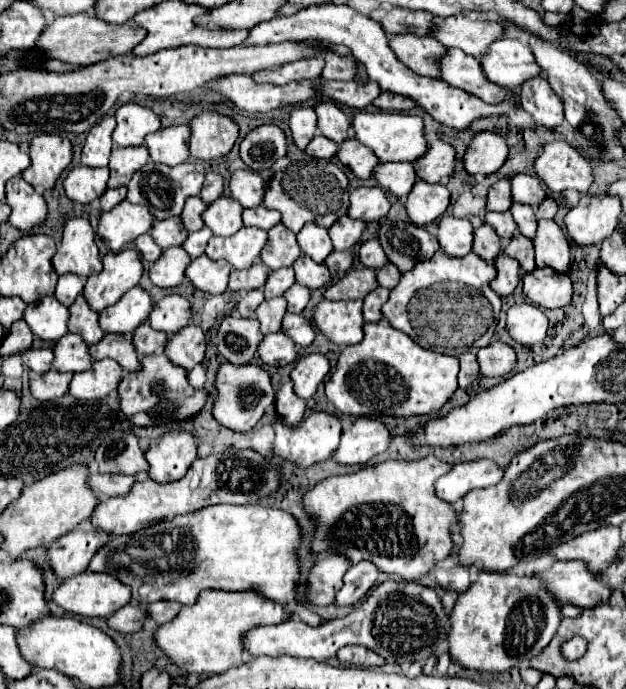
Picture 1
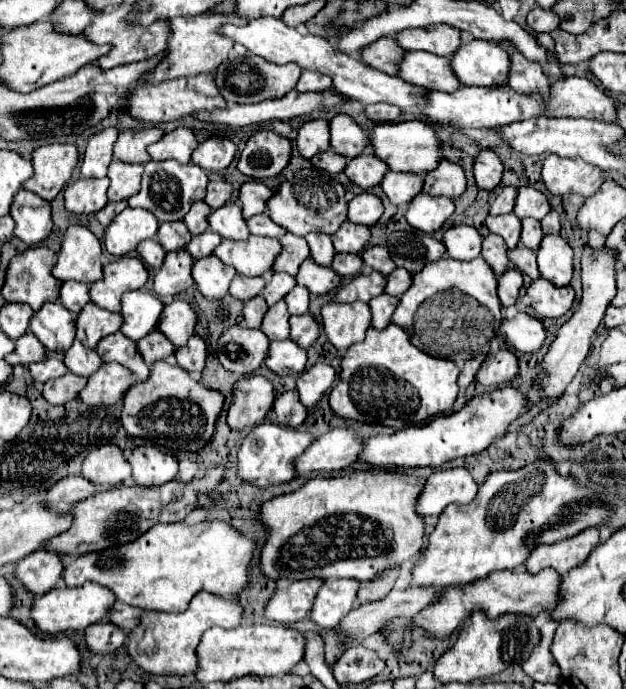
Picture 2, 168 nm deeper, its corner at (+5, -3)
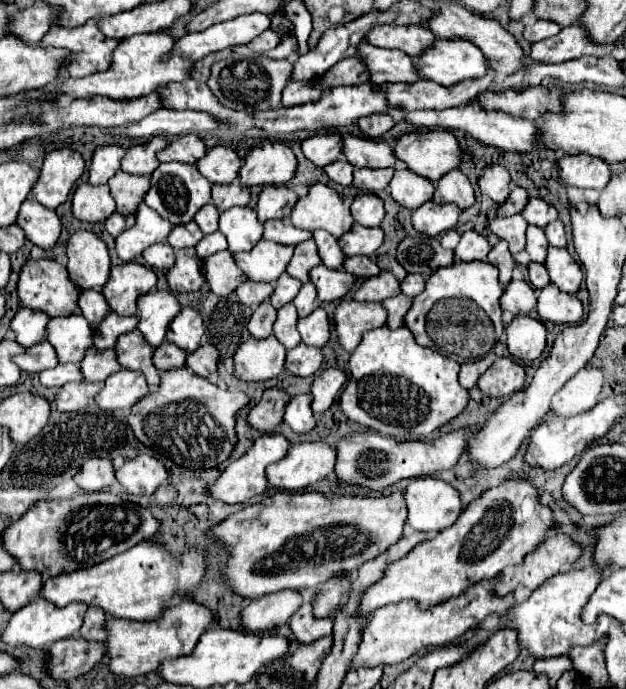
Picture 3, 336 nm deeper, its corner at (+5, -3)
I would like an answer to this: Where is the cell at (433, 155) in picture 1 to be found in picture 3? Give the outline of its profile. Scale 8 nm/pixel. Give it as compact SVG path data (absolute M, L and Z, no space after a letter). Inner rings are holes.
M453 169L451 173L445 173L445 177L441 177L435 183L433 201L439 203L439 205L443 205L443 203L455 203L461 209L471 207L475 203L471 181L459 169Z

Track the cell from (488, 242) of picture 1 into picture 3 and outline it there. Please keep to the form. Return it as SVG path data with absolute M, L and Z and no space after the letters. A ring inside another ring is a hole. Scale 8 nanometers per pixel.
M499 241L491 251L489 251L489 257L487 257L489 263L493 263L497 269L499 269L499 283L505 287L509 285L511 281L511 273L515 269L515 261L509 253L509 245L507 241Z

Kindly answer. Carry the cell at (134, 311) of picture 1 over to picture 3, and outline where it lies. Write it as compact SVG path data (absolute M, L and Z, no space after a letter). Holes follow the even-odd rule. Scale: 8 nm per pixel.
M155 289L155 291L139 297L139 305L137 305L139 325L137 325L137 329L143 333L143 337L149 345L155 347L155 345L163 343L169 323L179 313L179 309L181 309L181 305L177 303L177 299L171 291Z

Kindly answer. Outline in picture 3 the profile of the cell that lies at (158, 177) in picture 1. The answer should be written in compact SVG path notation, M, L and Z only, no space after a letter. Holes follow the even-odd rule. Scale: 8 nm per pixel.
M161 163L151 175L151 189L143 195L143 203L155 209L171 225L183 225L193 219L193 215L211 201L211 183L189 163Z

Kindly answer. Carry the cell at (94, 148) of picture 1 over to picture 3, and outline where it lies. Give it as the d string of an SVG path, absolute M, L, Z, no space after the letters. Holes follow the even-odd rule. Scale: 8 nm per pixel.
M101 145L95 149L91 157L91 167L89 167L89 183L101 185L107 183L117 171L119 171L119 161L125 155L125 149L121 145Z

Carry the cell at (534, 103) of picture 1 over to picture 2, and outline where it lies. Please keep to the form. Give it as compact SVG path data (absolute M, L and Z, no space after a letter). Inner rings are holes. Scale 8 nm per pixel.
M503 45L503 49L511 59L507 75L507 83L511 85L511 89L515 89L517 93L547 93L549 77L543 73L541 65L523 57L523 53L519 53L519 49L515 49L513 45Z

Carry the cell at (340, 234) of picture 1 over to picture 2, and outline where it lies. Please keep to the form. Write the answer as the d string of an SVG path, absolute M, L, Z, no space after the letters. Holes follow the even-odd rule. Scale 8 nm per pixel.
M345 221L337 233L331 235L337 253L363 253L369 245L369 237L371 231L367 225L355 225L351 221Z

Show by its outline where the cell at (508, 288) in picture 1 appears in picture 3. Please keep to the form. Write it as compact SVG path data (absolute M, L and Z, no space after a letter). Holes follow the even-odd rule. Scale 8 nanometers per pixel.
M513 279L511 285L507 285L505 293L501 295L501 309L511 311L515 315L531 313L535 303L537 303L535 291L525 281L517 281L517 279Z

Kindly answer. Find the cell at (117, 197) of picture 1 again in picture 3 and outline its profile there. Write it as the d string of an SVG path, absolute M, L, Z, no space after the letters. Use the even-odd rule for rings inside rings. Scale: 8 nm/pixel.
M113 213L113 215L105 221L105 229L107 229L113 237L117 237L117 235L125 229L125 217L119 215L119 213Z

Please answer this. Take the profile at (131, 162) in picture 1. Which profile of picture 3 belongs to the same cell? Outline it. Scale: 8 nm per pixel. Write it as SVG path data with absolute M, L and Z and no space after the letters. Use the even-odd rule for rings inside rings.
M115 173L109 181L111 195L117 203L117 213L129 215L137 211L137 205L141 203L141 197L149 189L149 177L131 177L129 173Z

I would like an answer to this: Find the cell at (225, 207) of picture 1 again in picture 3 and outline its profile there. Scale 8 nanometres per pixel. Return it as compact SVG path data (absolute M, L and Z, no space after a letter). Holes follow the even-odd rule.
M233 207L219 215L219 231L227 237L229 251L249 251L263 235L253 207Z

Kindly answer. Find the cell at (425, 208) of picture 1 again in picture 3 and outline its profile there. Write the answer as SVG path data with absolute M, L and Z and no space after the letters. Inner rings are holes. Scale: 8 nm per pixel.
M427 201L413 211L411 223L419 233L435 237L455 227L457 217L459 217L459 209L455 209L455 205L435 205L433 201Z

